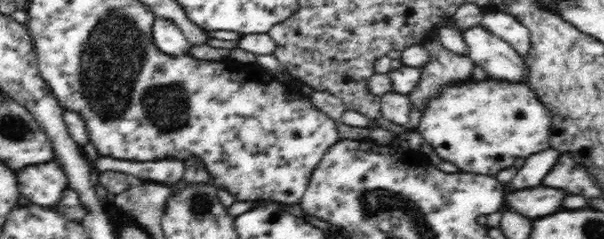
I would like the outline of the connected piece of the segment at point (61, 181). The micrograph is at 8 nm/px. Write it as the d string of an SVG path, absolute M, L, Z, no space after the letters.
M54 161L32 165L23 168L17 173L19 181L20 196L32 202L32 204L43 206L44 208L53 209L62 197L62 193L69 189L67 177Z

